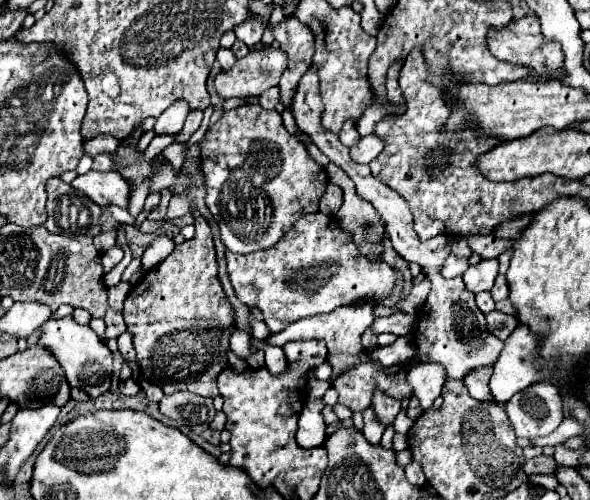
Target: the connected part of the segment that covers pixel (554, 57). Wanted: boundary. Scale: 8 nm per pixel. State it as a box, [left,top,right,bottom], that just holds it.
[488,16,564,78]

